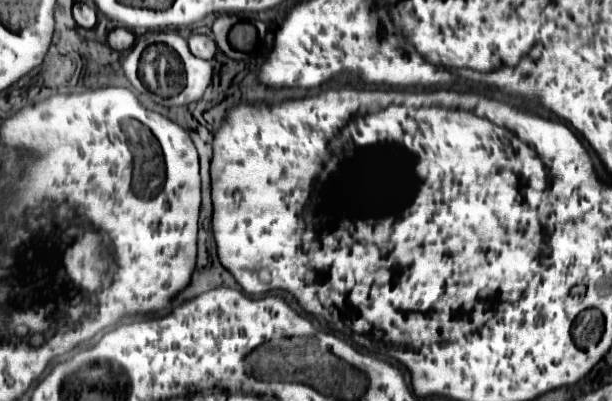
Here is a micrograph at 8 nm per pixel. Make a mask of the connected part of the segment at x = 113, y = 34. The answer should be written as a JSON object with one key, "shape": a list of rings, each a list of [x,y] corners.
{"shape":[[[115,28],[109,32],[109,46],[113,50],[129,50],[135,42],[135,34],[125,28]]]}

